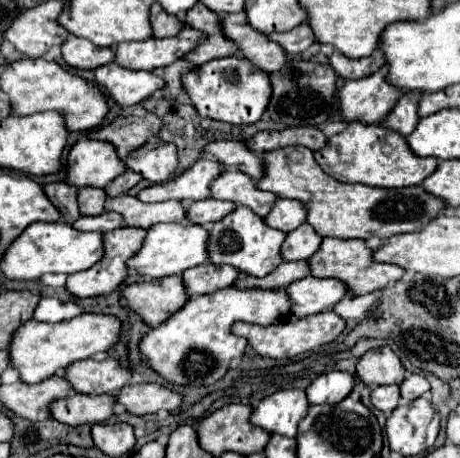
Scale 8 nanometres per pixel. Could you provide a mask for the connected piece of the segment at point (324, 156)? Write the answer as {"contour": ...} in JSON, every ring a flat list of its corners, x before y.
{"contour":[[350,123,342,133,330,137,324,145,324,149,314,151,316,163,322,167,324,173,334,177,340,183,362,183,370,187,380,187,380,189,402,189,402,187,412,187,420,185,428,175,434,173,438,161,434,157,416,157,408,145,406,139,400,137,398,133,388,131,382,125,360,125,360,123]]}

